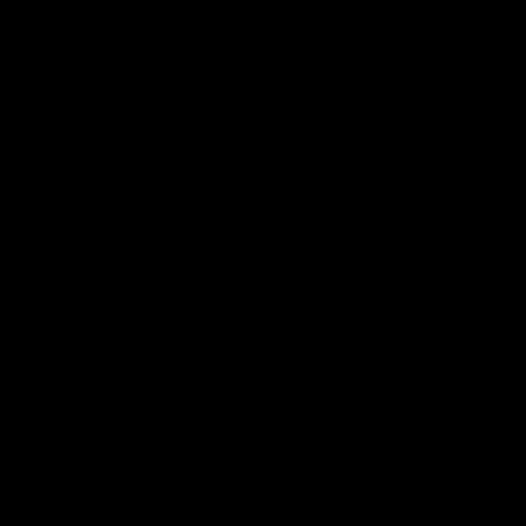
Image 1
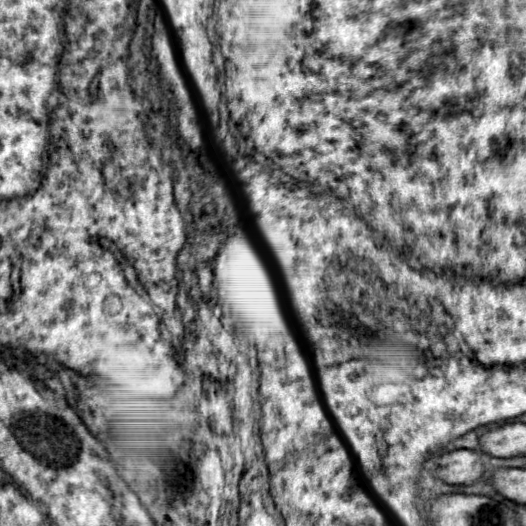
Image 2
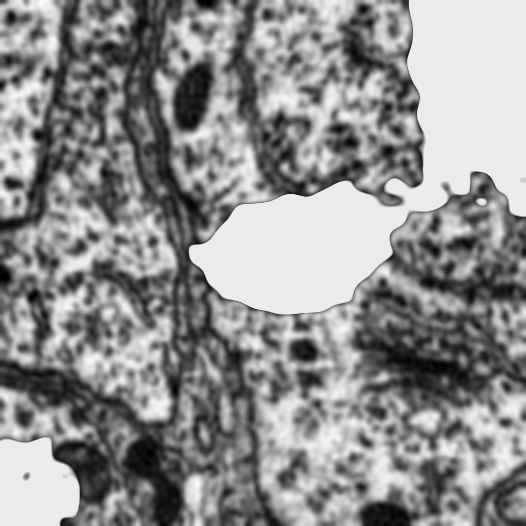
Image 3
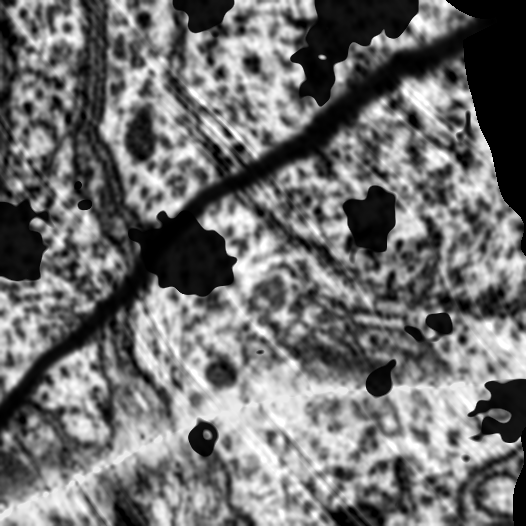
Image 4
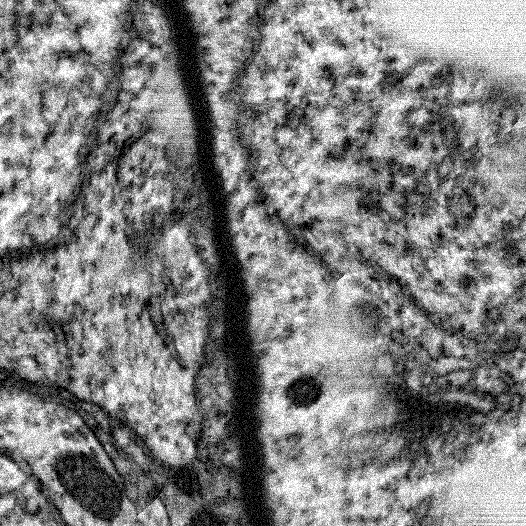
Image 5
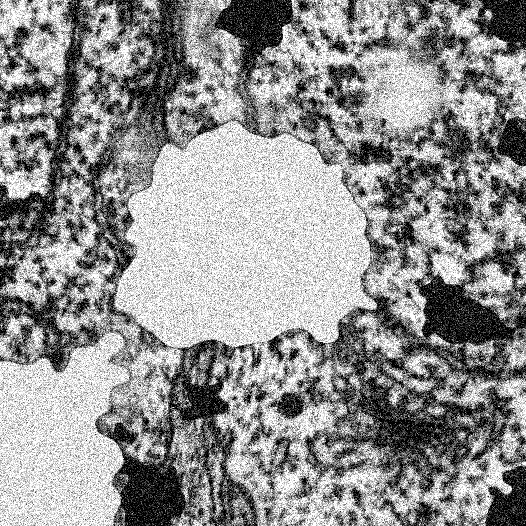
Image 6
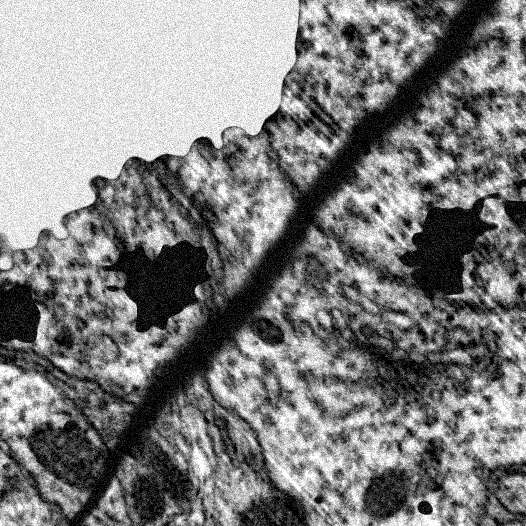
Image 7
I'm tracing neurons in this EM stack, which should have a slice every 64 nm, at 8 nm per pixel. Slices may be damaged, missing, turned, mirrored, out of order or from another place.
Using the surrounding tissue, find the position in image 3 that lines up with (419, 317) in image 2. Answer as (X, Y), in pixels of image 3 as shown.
(453, 331)

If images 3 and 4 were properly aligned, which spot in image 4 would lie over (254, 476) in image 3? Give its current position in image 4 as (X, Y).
(225, 498)

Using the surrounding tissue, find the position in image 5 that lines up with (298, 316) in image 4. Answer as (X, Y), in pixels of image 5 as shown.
(388, 349)

